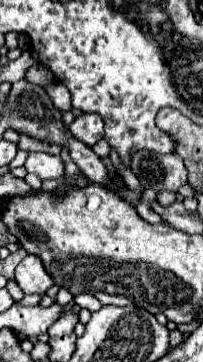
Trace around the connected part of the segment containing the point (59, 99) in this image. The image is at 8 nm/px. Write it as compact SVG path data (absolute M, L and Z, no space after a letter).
M47 83L45 91L51 97L55 109L59 109L61 113L71 111L71 93L63 83Z

